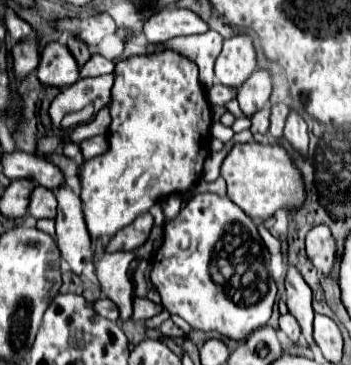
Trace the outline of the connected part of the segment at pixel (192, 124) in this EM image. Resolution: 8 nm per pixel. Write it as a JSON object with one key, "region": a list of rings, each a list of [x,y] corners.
{"region":[[[160,52],[150,56],[130,56],[116,64],[116,82],[112,88],[110,116],[112,124],[108,130],[108,152],[82,160],[80,164],[80,194],[84,220],[92,242],[98,238],[112,238],[118,230],[134,222],[142,212],[148,212],[152,204],[174,192],[184,192],[194,186],[206,156],[210,154],[210,124],[212,112],[206,104],[204,88],[198,80],[198,68],[176,52]]]}

